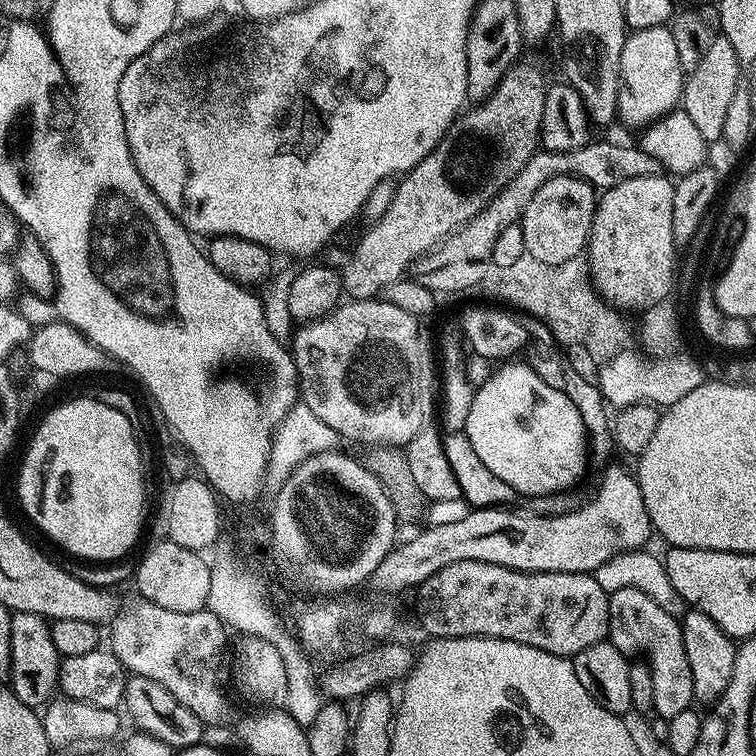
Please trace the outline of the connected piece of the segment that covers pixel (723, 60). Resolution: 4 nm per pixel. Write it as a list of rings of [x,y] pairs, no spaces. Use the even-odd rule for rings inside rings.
[[[717,34],[706,54],[702,54],[702,62],[698,62],[698,66],[687,73],[682,93],[682,111],[690,114],[694,127],[702,133],[704,140],[715,142],[721,139],[722,118],[726,118],[726,110],[730,102],[734,102],[734,94],[741,86],[742,65],[738,54],[734,54],[734,46],[730,46],[722,34]]]

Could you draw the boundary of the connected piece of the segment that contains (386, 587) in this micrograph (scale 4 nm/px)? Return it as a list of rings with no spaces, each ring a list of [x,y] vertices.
[[[612,462],[599,477],[600,485],[596,488],[596,497],[584,502],[572,513],[559,514],[558,517],[540,517],[525,515],[520,510],[510,511],[507,507],[483,507],[468,510],[461,520],[448,520],[445,524],[436,524],[408,541],[397,543],[388,553],[378,570],[370,578],[380,592],[400,592],[403,588],[415,590],[419,588],[430,574],[438,574],[442,566],[450,566],[454,562],[473,560],[474,562],[490,562],[494,566],[506,566],[515,572],[587,572],[595,573],[597,568],[610,562],[624,552],[634,552],[645,547],[648,539],[653,539],[654,529],[646,502],[642,498],[640,484],[635,475],[628,472],[618,462]]]

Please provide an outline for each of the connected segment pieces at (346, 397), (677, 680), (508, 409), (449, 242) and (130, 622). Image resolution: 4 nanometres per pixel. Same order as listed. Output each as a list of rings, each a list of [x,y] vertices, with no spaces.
[[[373,298],[371,300],[352,300],[337,306],[321,320],[313,320],[295,329],[290,341],[290,351],[292,361],[296,364],[296,378],[298,381],[298,396],[310,410],[314,410],[314,415],[322,418],[330,430],[334,430],[345,441],[357,440],[363,446],[408,446],[414,441],[415,434],[421,430],[424,424],[433,419],[432,399],[438,396],[438,364],[434,359],[434,348],[428,345],[428,340],[424,337],[424,332],[420,329],[421,321],[415,316],[406,313],[405,310],[394,306],[390,301],[383,298]]]
[[[620,588],[617,592],[611,593],[608,597],[608,636],[612,638],[620,638],[616,636],[640,636],[640,648],[644,652],[648,652],[646,663],[648,669],[652,672],[654,678],[654,702],[652,707],[655,715],[665,718],[674,714],[682,714],[682,710],[693,707],[694,704],[694,678],[690,678],[690,661],[686,658],[686,646],[682,642],[682,630],[680,629],[681,621],[675,616],[671,616],[666,610],[662,610],[662,606],[658,606],[658,602],[654,602],[654,598],[650,598],[646,594],[642,594],[642,590],[637,588]]]
[[[504,362],[476,391],[473,405],[463,434],[468,436],[470,446],[482,458],[486,469],[497,475],[502,482],[513,488],[521,497],[546,495],[550,492],[567,492],[577,487],[584,471],[589,471],[589,438],[585,432],[582,416],[577,406],[570,402],[562,388],[546,386],[542,378],[526,362]]]
[[[596,140],[582,145],[578,150],[562,150],[561,152],[545,152],[537,150],[518,170],[515,180],[506,185],[503,190],[485,206],[483,212],[458,231],[452,233],[443,244],[432,249],[427,256],[421,256],[418,261],[419,282],[435,294],[441,292],[464,292],[475,284],[483,285],[487,278],[487,270],[492,265],[494,241],[506,226],[517,223],[523,216],[526,206],[530,206],[530,198],[538,194],[538,189],[552,176],[573,176],[582,178],[587,184],[597,190],[613,188],[618,182],[627,182],[630,178],[646,178],[659,176],[662,169],[658,158],[650,158],[646,150],[635,143],[611,144],[608,140]]]
[[[135,598],[128,605],[121,607],[116,613],[115,620],[111,621],[110,629],[112,628],[112,644],[110,643],[110,650],[120,661],[122,666],[131,675],[145,676],[154,682],[158,682],[158,686],[166,686],[166,690],[170,690],[170,694],[174,694],[174,698],[178,698],[178,702],[182,702],[182,706],[186,706],[192,711],[196,717],[203,720],[205,725],[212,726],[216,724],[224,716],[224,692],[220,689],[220,659],[224,656],[224,647],[228,644],[229,629],[224,625],[218,617],[212,612],[201,610],[199,612],[175,612],[174,610],[166,610],[162,606],[158,606],[154,602],[145,600],[143,598]]]

